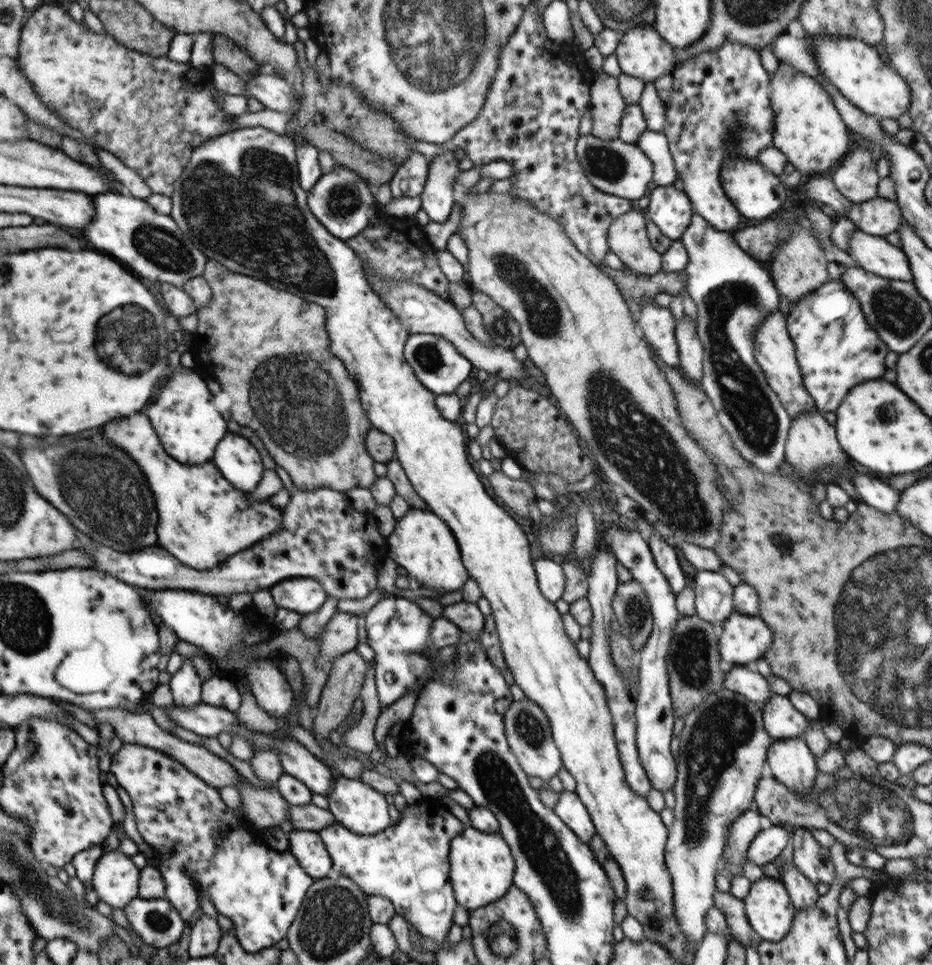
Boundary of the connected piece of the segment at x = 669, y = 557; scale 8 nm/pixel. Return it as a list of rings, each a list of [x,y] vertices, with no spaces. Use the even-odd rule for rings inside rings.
[[[652,532],[649,538],[649,548],[652,551],[657,567],[671,584],[675,594],[687,590],[685,585],[686,574],[682,571],[678,557],[676,557],[676,549],[669,546],[658,532]]]

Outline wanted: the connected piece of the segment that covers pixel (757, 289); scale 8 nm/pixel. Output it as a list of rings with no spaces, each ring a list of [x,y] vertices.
[[[693,212],[690,226],[681,236],[689,262],[686,266],[686,288],[698,309],[697,335],[704,347],[703,377],[698,386],[712,401],[724,430],[730,435],[734,448],[748,463],[766,475],[774,475],[785,461],[785,444],[792,417],[782,406],[779,396],[770,388],[767,378],[754,356],[755,330],[771,312],[780,308],[780,294],[769,271],[758,259],[754,260],[734,240],[732,232],[717,231],[697,212]]]

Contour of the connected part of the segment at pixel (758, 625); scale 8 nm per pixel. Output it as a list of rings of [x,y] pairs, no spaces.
[[[735,611],[722,624],[722,635],[719,637],[722,660],[731,666],[752,667],[756,660],[765,658],[773,643],[773,632],[762,618]]]

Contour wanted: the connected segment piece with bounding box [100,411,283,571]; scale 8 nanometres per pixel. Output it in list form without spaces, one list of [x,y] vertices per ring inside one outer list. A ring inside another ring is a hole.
[[[141,412],[122,420],[112,420],[102,426],[100,436],[108,444],[116,444],[128,452],[132,461],[146,472],[146,481],[154,492],[160,517],[157,526],[159,547],[173,553],[190,568],[212,571],[229,556],[254,547],[278,531],[282,525],[282,509],[273,507],[269,499],[250,502],[249,494],[235,489],[213,463],[186,466],[170,458],[148,414]]]

